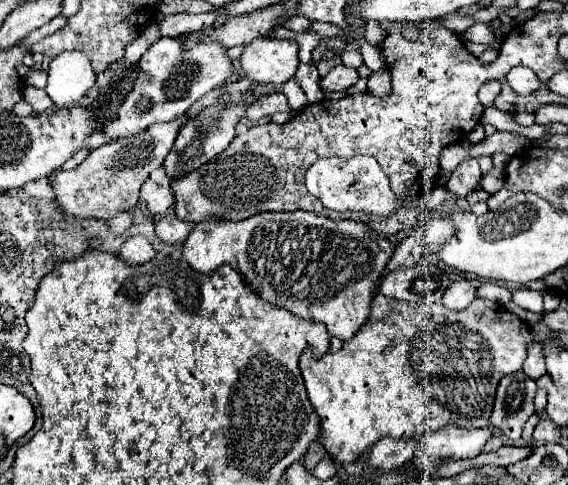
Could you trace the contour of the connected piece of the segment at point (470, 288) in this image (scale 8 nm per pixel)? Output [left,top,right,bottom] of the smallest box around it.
[442,279,478,311]

